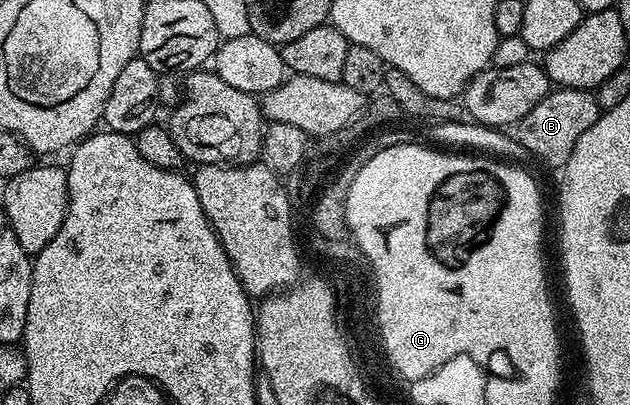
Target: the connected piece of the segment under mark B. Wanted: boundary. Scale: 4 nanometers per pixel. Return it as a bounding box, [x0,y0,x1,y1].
[515,87,598,169]

